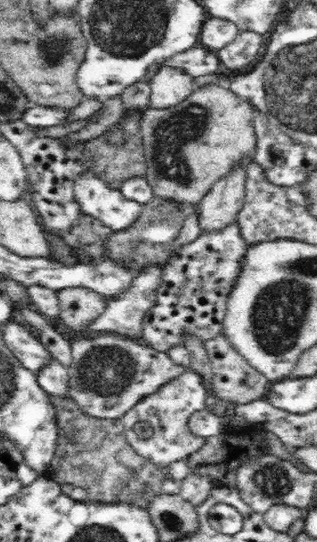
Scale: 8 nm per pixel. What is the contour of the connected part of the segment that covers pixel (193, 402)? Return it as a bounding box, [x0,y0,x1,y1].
[121,370,208,468]

